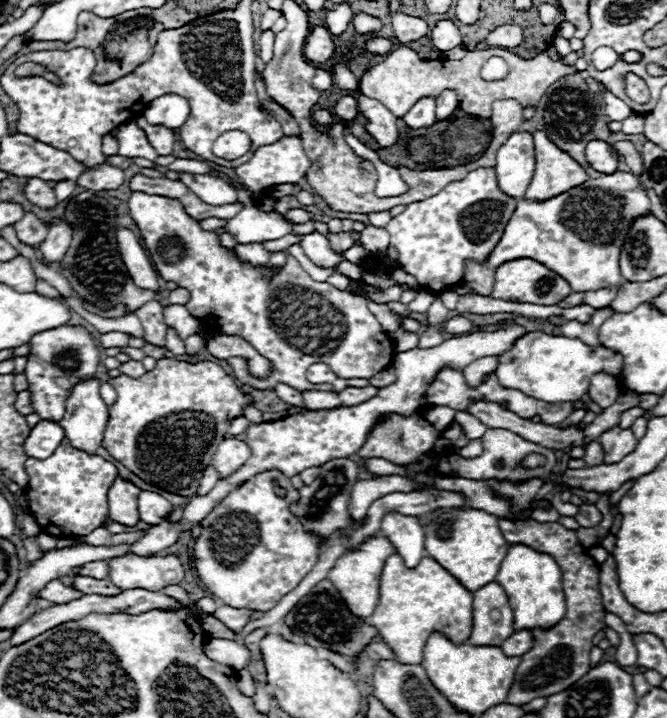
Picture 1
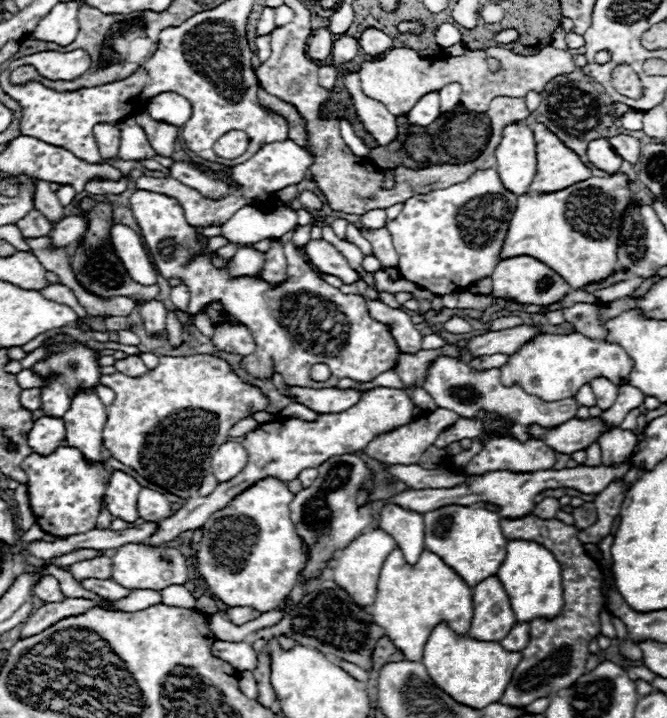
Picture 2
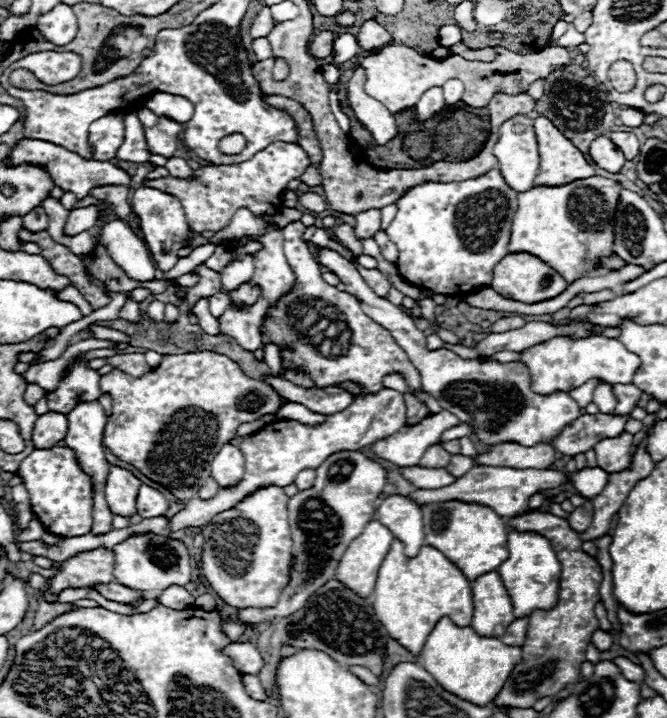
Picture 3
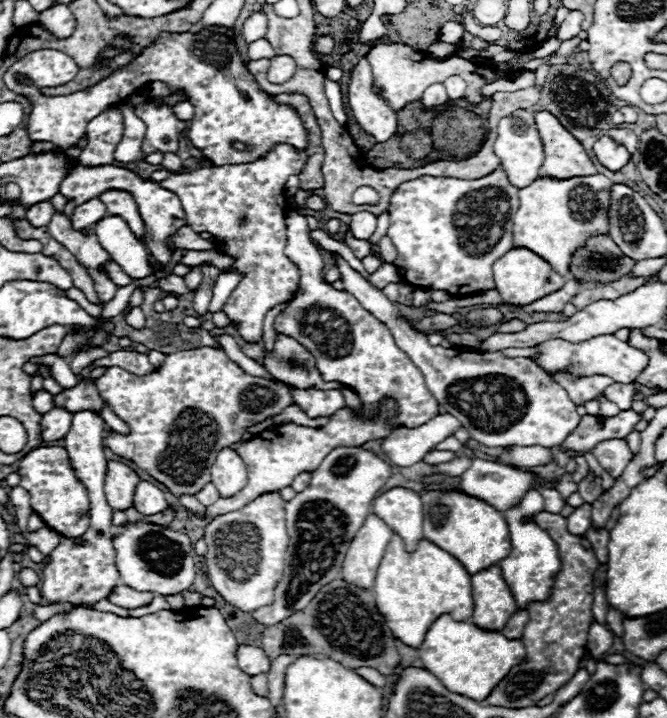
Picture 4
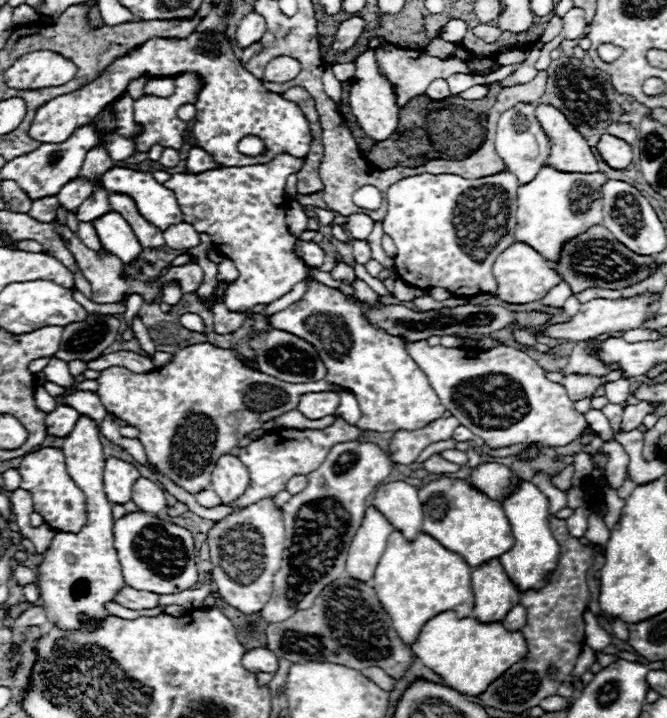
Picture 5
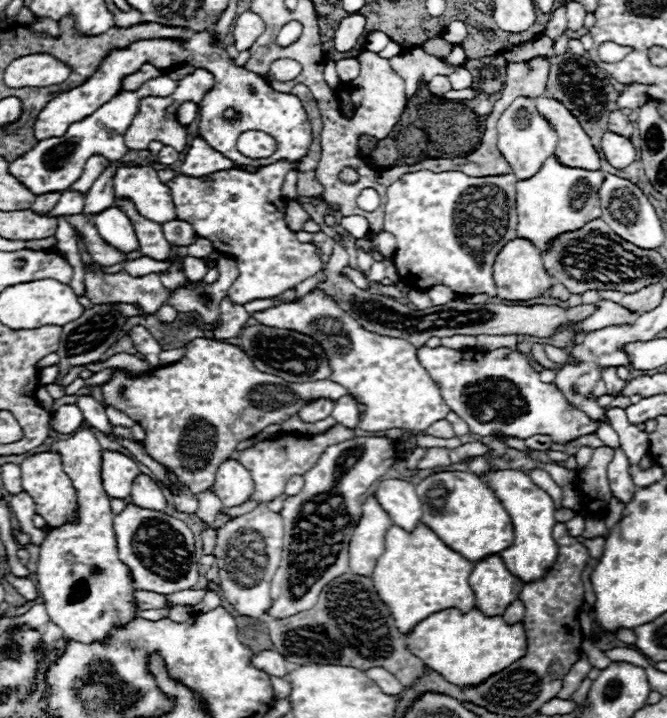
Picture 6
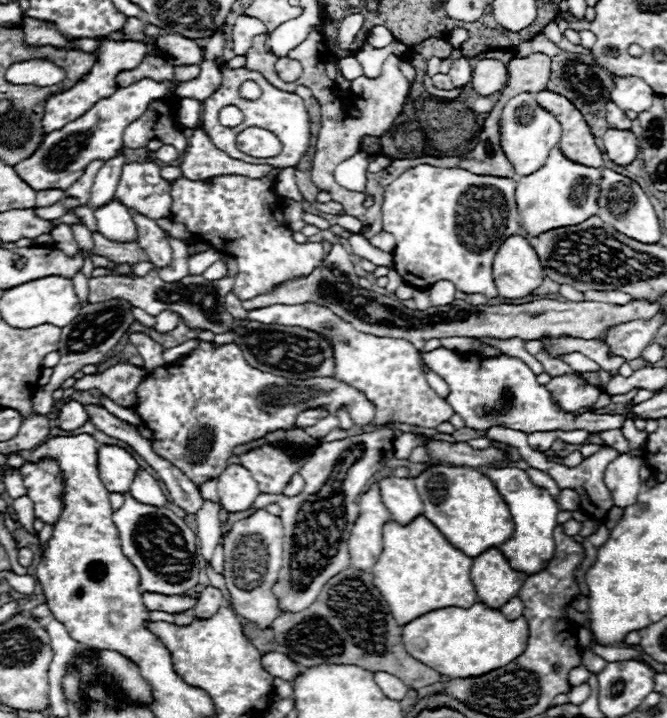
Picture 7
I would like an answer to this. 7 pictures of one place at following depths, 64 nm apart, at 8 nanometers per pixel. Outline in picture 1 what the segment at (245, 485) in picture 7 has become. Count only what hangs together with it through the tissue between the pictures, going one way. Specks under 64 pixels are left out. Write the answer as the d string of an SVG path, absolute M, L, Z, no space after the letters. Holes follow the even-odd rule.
M226 438L224 442L220 442L216 454L212 456L212 466L216 468L220 478L226 478L234 474L240 466L244 466L248 456L250 456L250 448L242 440Z

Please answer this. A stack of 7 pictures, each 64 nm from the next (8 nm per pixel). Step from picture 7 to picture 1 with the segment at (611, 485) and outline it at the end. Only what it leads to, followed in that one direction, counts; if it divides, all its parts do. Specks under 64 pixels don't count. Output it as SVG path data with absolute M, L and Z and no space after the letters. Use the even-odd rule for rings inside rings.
M616 426L600 434L598 442L604 448L604 464L614 464L620 462L626 454L630 454L636 448L638 438L632 434L632 430L622 430Z

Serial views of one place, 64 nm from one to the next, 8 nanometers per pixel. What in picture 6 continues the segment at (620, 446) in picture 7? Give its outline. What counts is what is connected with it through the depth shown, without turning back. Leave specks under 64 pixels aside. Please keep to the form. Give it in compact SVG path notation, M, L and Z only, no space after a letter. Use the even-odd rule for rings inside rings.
M602 424L602 426L598 426L598 430L596 430L596 436L606 444L606 446L610 446L610 448L616 448L616 446L620 446L620 438L618 438L618 434L616 434L616 430L612 428L612 426L608 426L608 424Z

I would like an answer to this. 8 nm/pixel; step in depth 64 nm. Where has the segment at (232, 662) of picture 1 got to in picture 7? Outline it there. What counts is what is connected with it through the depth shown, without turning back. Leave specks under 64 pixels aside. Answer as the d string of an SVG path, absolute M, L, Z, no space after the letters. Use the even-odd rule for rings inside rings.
M268 652L268 654L264 654L262 662L264 662L264 668L272 676L282 678L282 680L288 680L288 682L292 682L304 670L302 666L298 666L286 654L280 654L280 652Z

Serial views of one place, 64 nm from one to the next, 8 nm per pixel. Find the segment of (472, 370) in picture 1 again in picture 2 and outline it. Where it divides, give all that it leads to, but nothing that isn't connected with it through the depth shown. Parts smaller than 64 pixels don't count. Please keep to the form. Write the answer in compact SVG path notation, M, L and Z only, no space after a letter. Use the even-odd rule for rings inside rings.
M492 354L492 356L482 356L470 362L470 366L482 370L482 368L500 368L504 366L504 362L510 360L510 354Z

